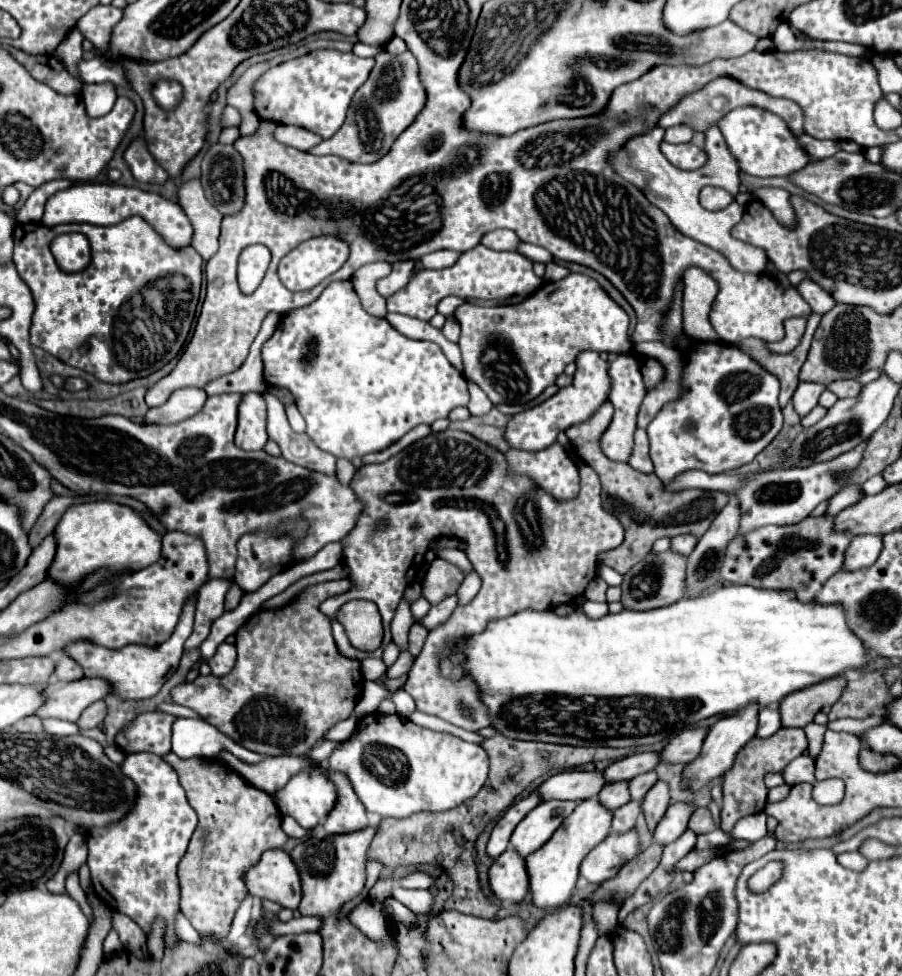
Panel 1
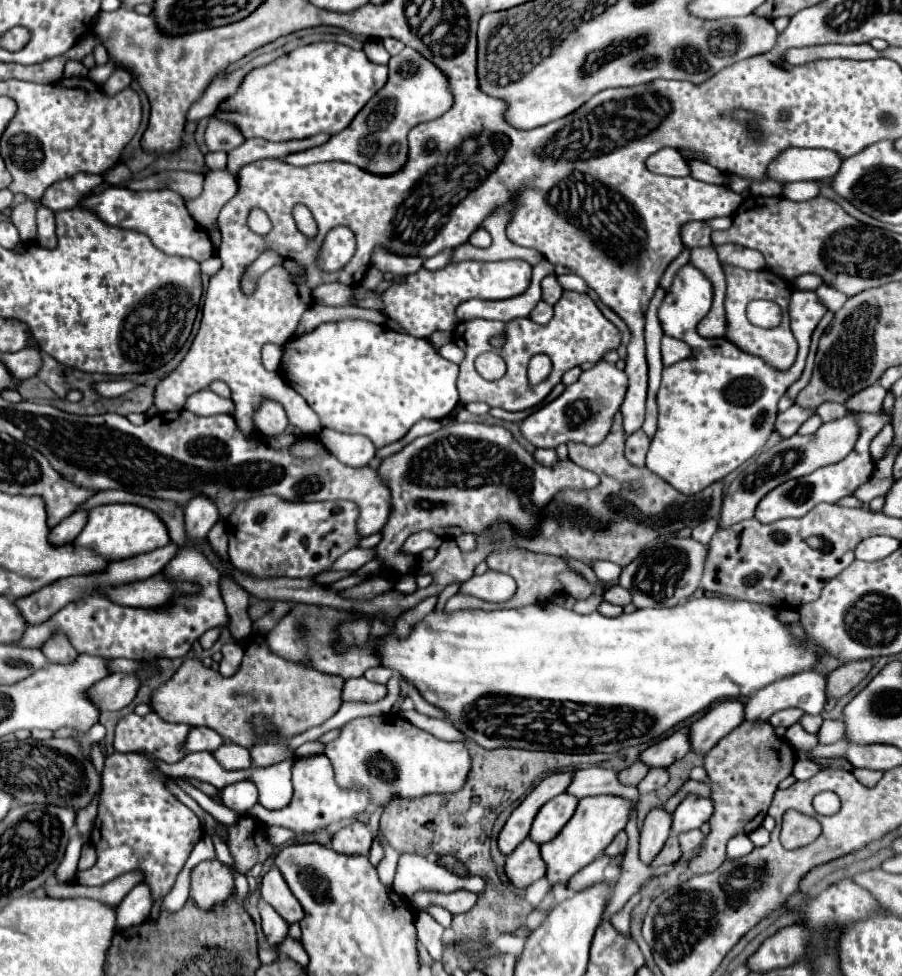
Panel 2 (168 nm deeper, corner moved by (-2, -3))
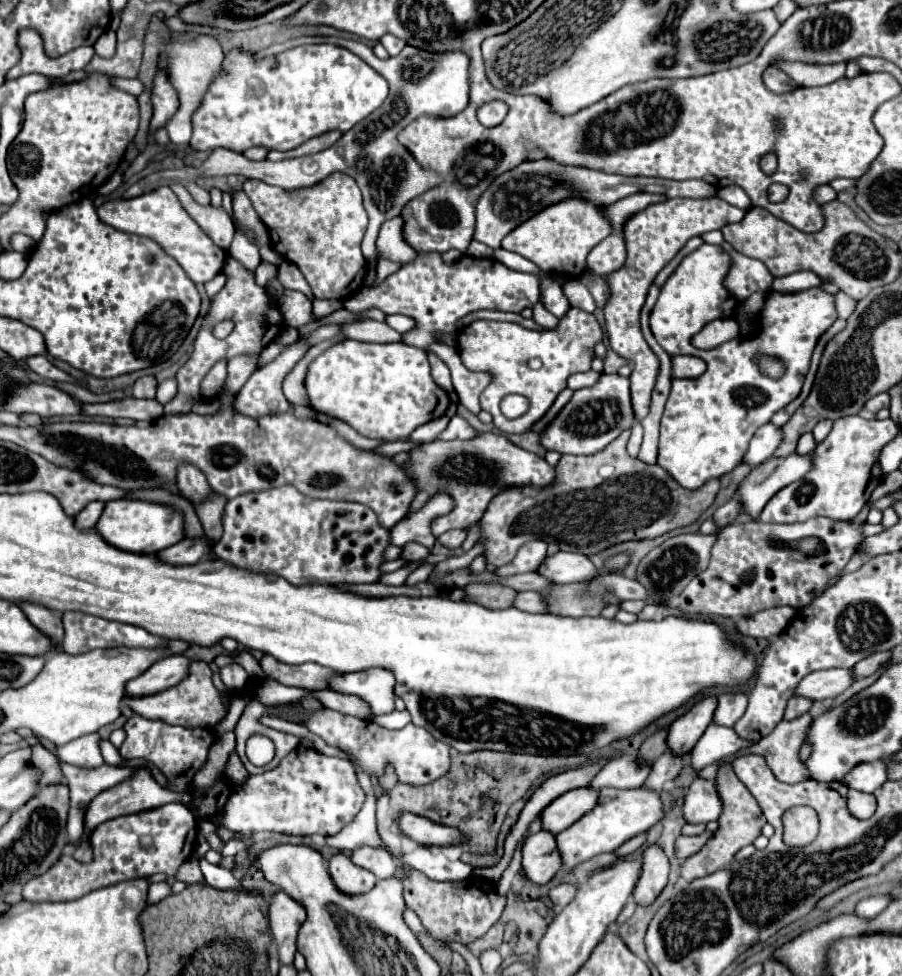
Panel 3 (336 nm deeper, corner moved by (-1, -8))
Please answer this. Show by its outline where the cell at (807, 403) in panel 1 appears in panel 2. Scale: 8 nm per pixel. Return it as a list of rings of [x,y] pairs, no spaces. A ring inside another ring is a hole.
[[[793,405],[793,407],[789,407],[785,413],[779,413],[779,415],[777,415],[775,431],[777,431],[783,439],[787,439],[787,437],[795,435],[797,429],[801,427],[801,423],[803,423],[807,417],[811,417],[811,415],[813,415],[811,409],[801,409],[801,407]]]

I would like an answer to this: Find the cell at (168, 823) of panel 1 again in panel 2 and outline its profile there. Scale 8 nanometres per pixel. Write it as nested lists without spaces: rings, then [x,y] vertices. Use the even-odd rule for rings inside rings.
[[[113,753],[105,761],[99,813],[91,833],[97,863],[87,871],[75,873],[73,883],[97,887],[127,871],[141,869],[151,891],[157,897],[165,897],[201,837],[203,825],[199,817],[165,789],[155,763],[139,753]]]

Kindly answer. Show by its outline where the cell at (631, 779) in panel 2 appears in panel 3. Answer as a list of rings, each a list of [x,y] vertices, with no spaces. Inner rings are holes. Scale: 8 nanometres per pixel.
[[[666,730],[650,736],[638,750],[638,762],[654,762],[658,756],[662,756],[666,752]]]

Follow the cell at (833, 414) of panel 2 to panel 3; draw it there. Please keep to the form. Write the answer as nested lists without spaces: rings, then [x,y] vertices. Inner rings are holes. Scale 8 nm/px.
[[[820,420],[816,426],[814,426],[814,430],[812,430],[812,434],[814,434],[814,438],[816,438],[816,442],[822,442],[828,434],[830,434],[830,430],[832,430],[832,420]]]

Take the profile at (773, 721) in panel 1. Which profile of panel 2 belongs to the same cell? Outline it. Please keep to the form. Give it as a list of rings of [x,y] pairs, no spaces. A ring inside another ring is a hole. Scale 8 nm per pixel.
[[[783,709],[783,711],[773,713],[771,719],[769,719],[769,723],[771,723],[773,727],[779,727],[779,725],[791,727],[791,725],[799,723],[801,717],[803,717],[803,711],[801,711],[801,709]]]

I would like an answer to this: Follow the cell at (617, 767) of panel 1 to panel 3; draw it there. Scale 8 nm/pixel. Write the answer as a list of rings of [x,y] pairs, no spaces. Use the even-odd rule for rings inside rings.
[[[704,698],[690,712],[680,716],[670,726],[666,744],[668,744],[668,752],[672,756],[686,756],[696,746],[696,742],[700,740],[700,736],[712,722],[714,708],[716,708],[716,700]]]

